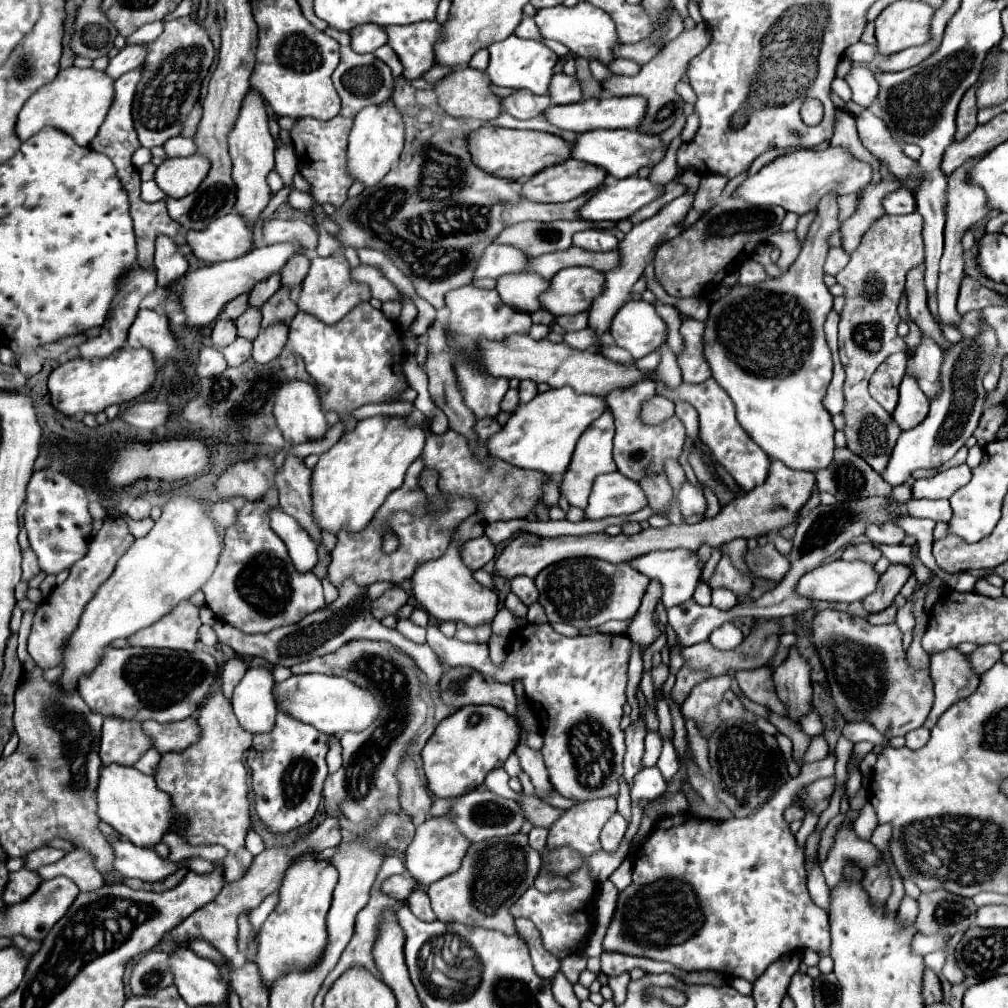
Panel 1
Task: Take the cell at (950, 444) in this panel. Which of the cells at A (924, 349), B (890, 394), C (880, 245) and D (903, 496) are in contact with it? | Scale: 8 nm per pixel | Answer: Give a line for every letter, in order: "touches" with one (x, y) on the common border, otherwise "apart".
A: touches (940, 376)
B: apart
C: touches (891, 453)
D: touches (901, 484)

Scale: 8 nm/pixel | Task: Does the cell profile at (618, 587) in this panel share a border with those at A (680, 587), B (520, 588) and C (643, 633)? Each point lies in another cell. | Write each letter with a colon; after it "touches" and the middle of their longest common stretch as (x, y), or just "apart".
A: touches (638, 571)
B: touches (537, 589)
C: touches (641, 601)

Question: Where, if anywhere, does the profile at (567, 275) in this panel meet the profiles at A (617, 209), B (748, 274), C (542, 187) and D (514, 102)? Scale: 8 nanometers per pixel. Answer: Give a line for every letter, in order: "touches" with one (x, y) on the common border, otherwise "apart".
A: apart
B: apart
C: apart
D: apart

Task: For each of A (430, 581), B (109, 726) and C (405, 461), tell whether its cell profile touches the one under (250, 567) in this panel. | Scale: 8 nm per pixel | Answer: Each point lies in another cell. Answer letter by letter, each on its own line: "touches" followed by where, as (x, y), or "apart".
A: apart
B: apart
C: apart

